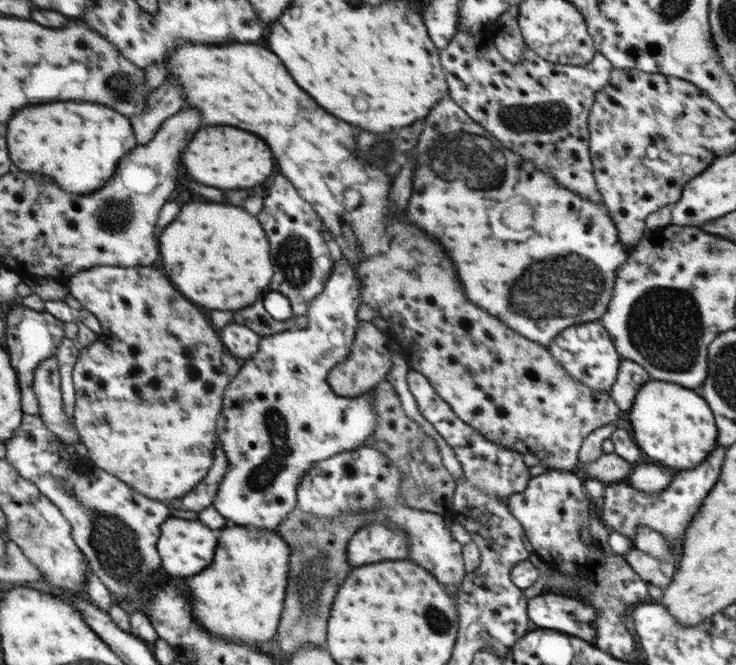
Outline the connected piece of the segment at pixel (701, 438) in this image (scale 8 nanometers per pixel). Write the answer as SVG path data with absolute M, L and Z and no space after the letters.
M658 380L648 381L640 388L628 414L634 440L641 451L662 466L677 471L698 467L708 459L710 450L716 447L716 436L720 437L714 418L705 398L681 385Z

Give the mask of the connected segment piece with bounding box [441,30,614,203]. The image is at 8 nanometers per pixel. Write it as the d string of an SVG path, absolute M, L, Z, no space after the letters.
M458 30L448 47L441 50L441 63L448 72L449 96L479 125L482 125L506 148L518 153L524 160L531 160L539 169L550 173L562 186L578 193L582 198L595 203L602 203L594 180L594 167L589 153L588 116L600 93L612 78L613 63L603 54L582 66L571 64L554 64L541 54L536 55L530 48L523 52L521 62L506 60L496 45L488 44L482 32L465 32Z

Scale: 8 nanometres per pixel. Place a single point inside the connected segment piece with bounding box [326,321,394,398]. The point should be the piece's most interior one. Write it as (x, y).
(369, 364)

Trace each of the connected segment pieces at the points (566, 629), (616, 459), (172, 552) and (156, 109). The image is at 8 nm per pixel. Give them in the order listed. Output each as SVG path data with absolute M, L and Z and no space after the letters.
M536 595L528 600L528 615L540 629L560 631L589 643L597 638L597 611L572 596Z
M606 453L600 459L590 462L590 464L579 462L572 472L579 474L583 478L595 478L609 484L626 478L633 468L633 464L623 460L616 453Z
M170 518L166 522L159 551L162 552L163 562L170 572L169 576L172 574L174 576L196 576L214 562L218 546L220 546L220 536L208 524L198 522L198 520L192 522L184 518Z
M168 79L160 88L157 88L151 96L147 112L132 117L139 143L150 144L162 130L166 120L170 120L172 116L176 116L189 106L187 100L188 93L185 88L174 79Z

